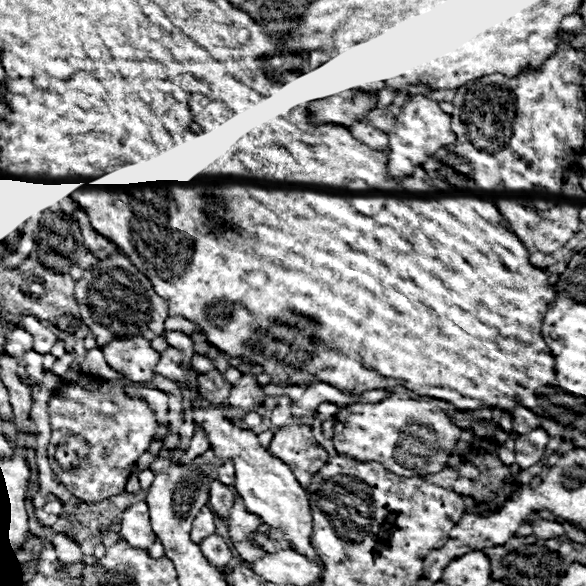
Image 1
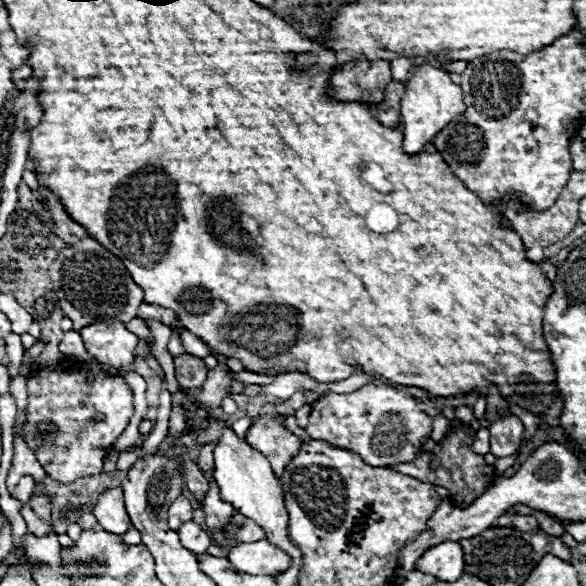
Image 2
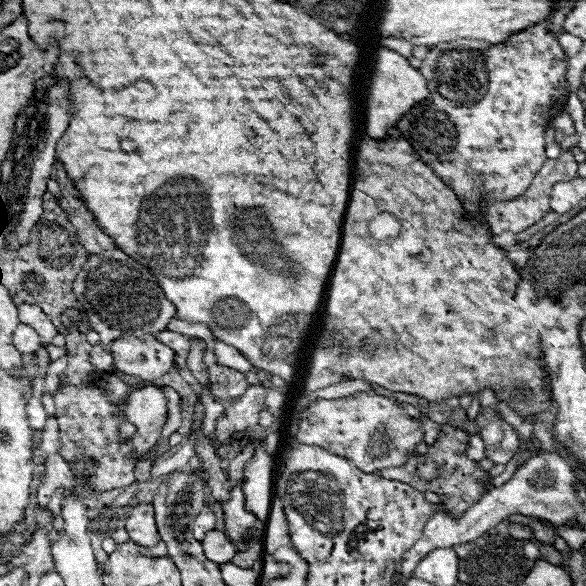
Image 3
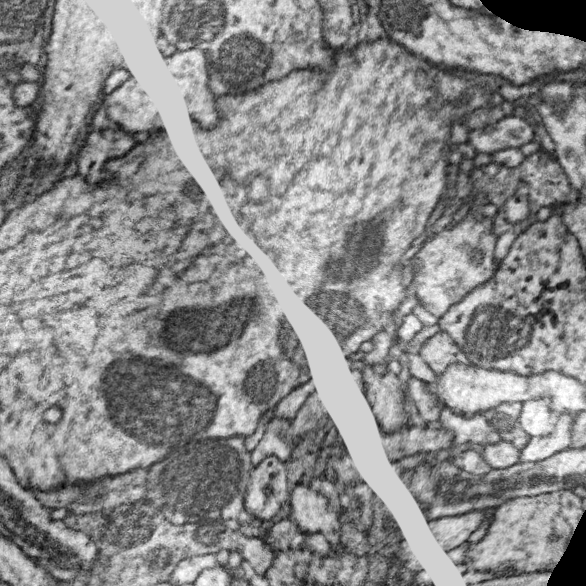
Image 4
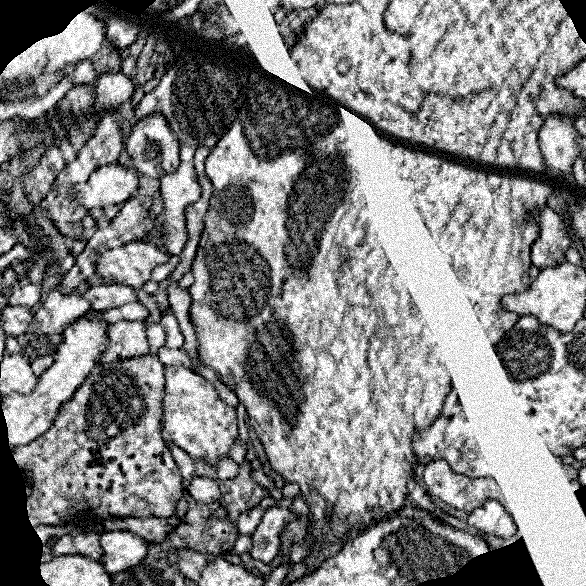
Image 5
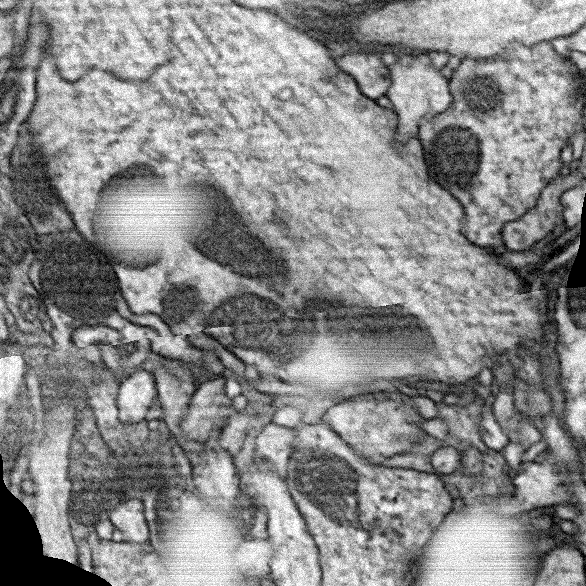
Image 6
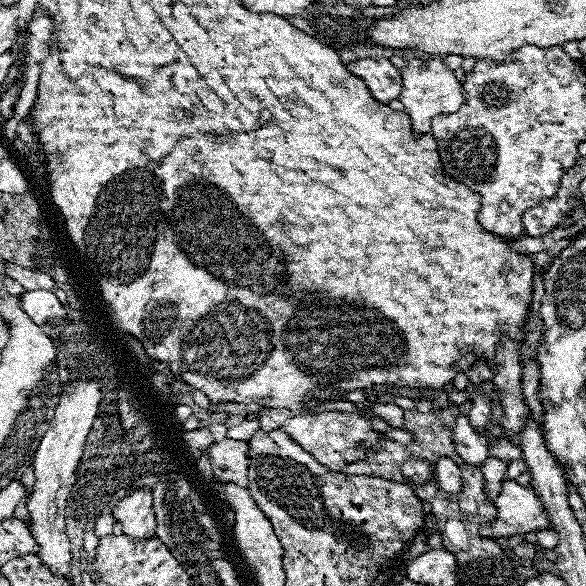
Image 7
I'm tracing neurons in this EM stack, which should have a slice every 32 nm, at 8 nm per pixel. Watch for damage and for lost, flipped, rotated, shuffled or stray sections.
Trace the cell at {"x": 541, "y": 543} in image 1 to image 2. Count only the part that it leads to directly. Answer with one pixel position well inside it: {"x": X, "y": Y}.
{"x": 505, "y": 558}

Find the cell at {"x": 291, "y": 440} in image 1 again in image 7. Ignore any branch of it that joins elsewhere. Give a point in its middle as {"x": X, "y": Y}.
{"x": 229, "y": 456}

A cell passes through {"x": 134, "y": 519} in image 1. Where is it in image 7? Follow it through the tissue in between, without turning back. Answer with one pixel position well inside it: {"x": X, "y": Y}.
{"x": 133, "y": 510}

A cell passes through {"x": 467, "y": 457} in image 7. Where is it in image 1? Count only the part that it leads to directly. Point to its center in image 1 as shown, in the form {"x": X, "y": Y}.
{"x": 507, "y": 452}

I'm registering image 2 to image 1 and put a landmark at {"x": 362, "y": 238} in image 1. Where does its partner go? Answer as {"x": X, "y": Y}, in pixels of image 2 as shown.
{"x": 375, "y": 255}

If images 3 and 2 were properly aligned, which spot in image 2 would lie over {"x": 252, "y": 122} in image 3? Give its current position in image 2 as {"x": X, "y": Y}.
{"x": 213, "y": 108}

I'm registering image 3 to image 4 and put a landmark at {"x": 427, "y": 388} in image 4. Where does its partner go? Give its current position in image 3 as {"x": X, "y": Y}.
{"x": 258, "y": 457}

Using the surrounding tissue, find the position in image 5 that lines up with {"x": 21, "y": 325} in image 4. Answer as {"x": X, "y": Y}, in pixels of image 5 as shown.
{"x": 435, "y": 93}

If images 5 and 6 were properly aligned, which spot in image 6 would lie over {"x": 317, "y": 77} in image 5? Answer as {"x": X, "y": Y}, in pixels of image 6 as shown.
{"x": 83, "y": 164}

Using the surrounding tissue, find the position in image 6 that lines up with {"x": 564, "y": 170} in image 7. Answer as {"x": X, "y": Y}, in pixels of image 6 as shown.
{"x": 546, "y": 181}

